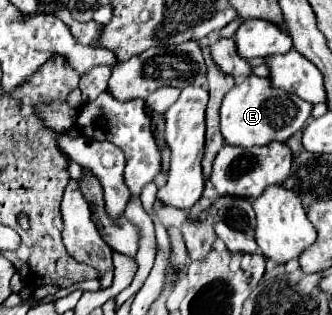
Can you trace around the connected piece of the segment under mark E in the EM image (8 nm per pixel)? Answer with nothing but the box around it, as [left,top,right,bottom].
[220,76,312,146]

